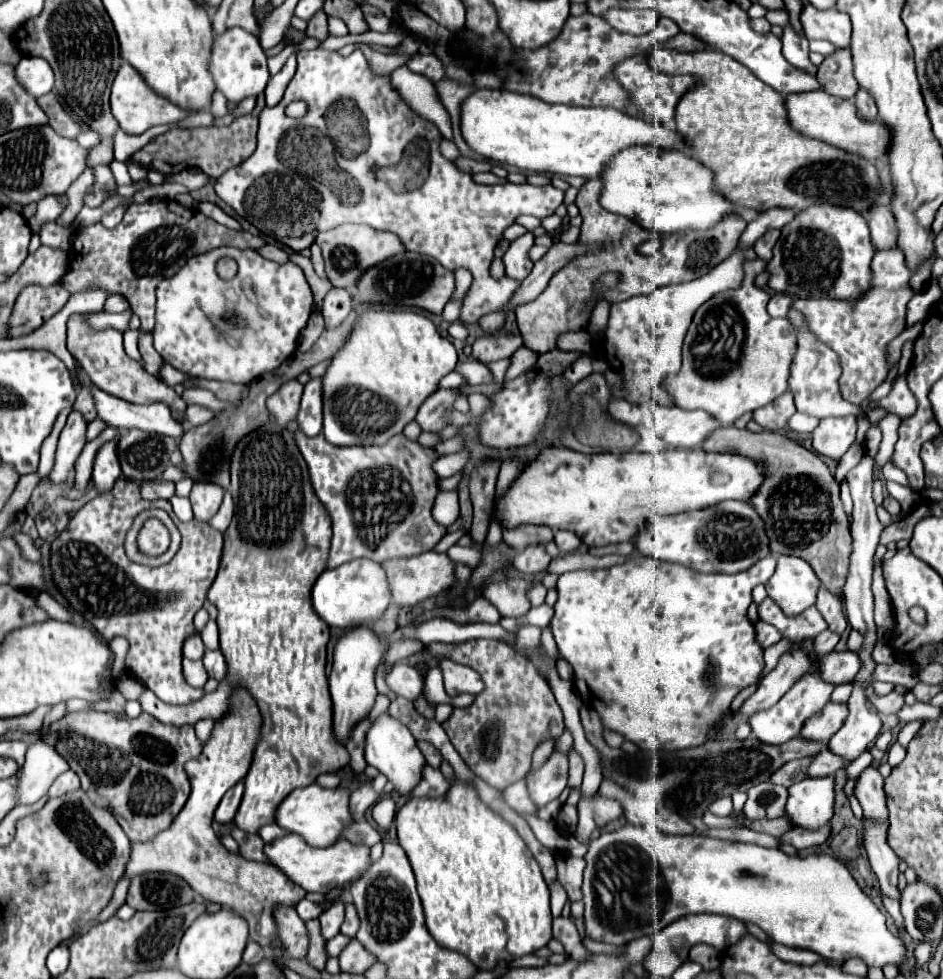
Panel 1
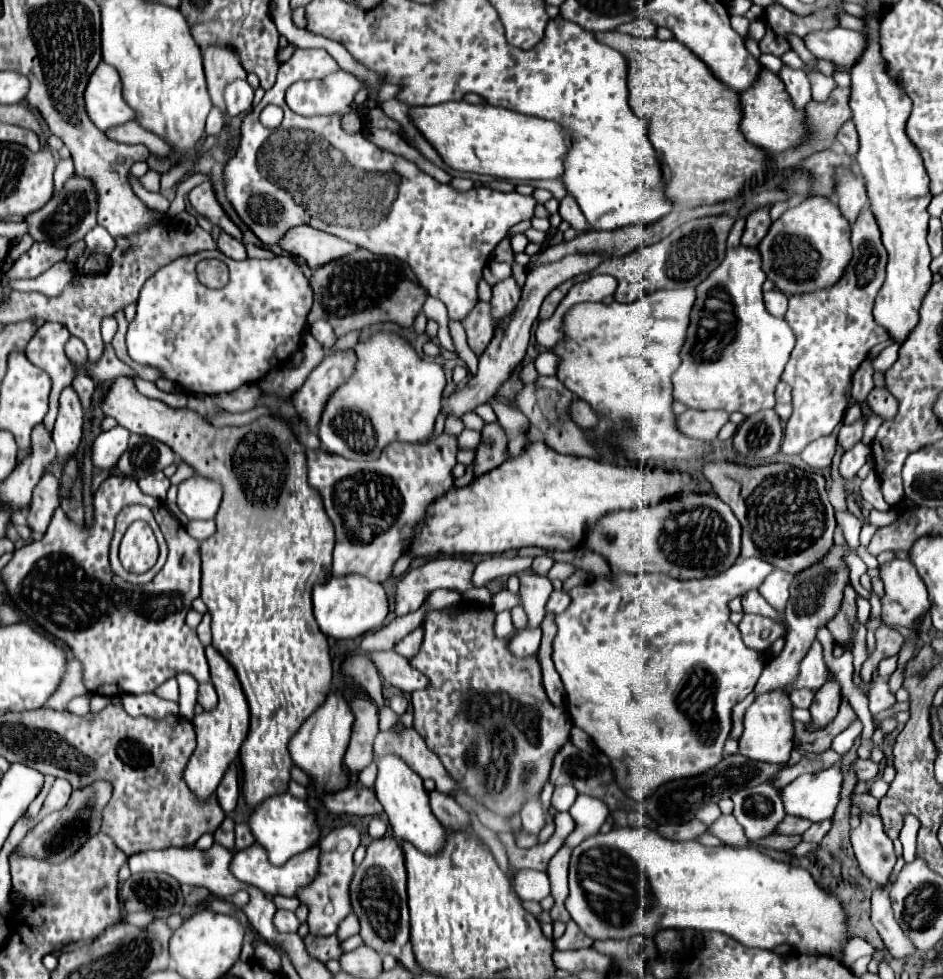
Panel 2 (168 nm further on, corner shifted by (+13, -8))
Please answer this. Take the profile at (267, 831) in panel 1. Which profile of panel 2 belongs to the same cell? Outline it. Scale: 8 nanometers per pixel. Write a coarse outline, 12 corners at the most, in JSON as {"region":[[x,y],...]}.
{"region":[[248,823],[236,825],[236,849],[256,843]]}

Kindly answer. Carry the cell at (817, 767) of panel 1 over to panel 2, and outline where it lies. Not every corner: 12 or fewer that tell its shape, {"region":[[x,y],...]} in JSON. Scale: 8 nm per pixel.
{"region":[[870,759],[852,763],[858,785],[868,785],[876,779],[880,767]]}

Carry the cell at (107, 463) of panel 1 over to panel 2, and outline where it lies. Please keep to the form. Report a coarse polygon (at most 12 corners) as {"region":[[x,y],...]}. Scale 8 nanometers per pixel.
{"region":[[120,425],[92,445],[92,467],[110,471],[126,451],[130,433]]}

